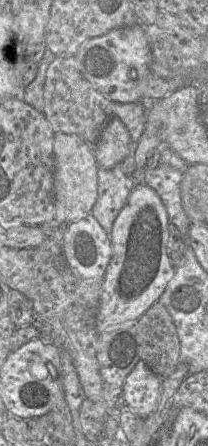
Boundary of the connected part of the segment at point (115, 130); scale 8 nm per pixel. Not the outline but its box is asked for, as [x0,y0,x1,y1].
[93,117,131,168]

